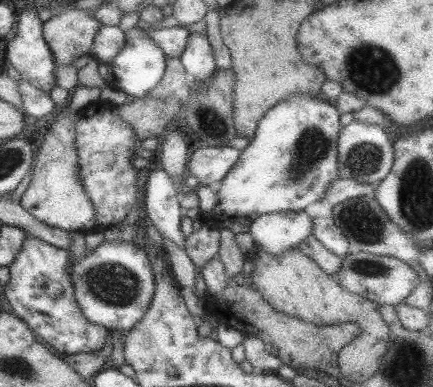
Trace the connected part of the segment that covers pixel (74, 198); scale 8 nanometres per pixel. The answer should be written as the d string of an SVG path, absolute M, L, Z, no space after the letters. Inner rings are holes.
M60 104L61 111L55 121L50 123L51 130L45 135L45 144L38 148L31 169L33 179L20 198L19 204L34 218L55 228L68 231L86 231L97 224L96 211L90 197L83 189L80 178L80 163L76 146L76 126L79 113L63 115L69 104Z

